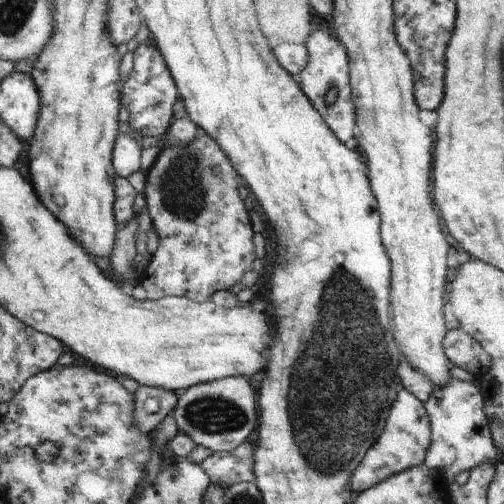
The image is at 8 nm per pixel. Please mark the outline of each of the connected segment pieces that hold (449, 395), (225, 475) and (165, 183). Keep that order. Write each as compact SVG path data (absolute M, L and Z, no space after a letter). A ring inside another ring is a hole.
M451 378L448 384L434 387L424 406L432 432L430 448L424 463L428 468L438 470L447 484L455 482L454 478L460 472L468 471L480 464L495 465L501 461L502 453L494 445L490 436L489 420L484 414L482 393L474 383Z
M245 440L232 452L215 452L198 466L208 474L212 484L224 489L239 482L254 483L254 451L255 445Z
M199 130L194 140L186 144L161 144L162 150L146 176L143 195L151 223L158 235L158 249L139 276L139 284L146 290L151 301L167 296L188 297L204 304L220 290L230 290L254 260L252 224L244 202L238 196L238 174L224 151L206 131Z

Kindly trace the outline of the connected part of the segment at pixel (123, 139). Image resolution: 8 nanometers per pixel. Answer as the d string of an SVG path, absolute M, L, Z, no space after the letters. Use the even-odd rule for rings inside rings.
M118 133L112 153L113 169L118 177L128 178L140 170L141 146L132 133Z

